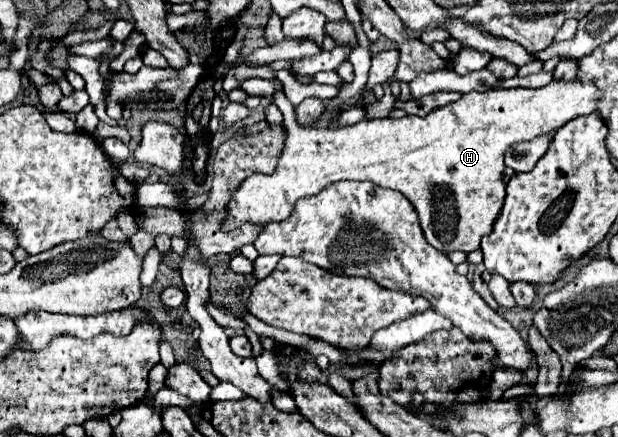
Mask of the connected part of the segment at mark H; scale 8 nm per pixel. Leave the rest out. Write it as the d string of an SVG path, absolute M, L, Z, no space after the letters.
M554 79L540 89L494 89L484 93L466 93L452 105L432 111L426 117L406 115L402 119L372 119L360 121L352 127L344 129L306 129L296 123L295 108L286 98L284 92L278 91L273 101L281 111L288 137L284 141L284 149L280 153L276 171L272 175L254 173L246 181L240 183L236 193L228 203L228 215L222 221L222 229L228 233L238 229L244 223L268 225L284 221L292 215L292 209L298 199L318 195L326 185L356 179L356 181L374 181L380 187L396 189L410 199L414 209L418 211L420 225L424 229L426 241L442 253L452 251L476 251L480 249L480 239L492 229L496 217L500 215L506 185L502 181L504 171L504 151L518 143L530 141L544 133L554 133L554 129L564 127L568 121L580 115L590 115L596 111L602 93L592 85L592 81L562 81Z

